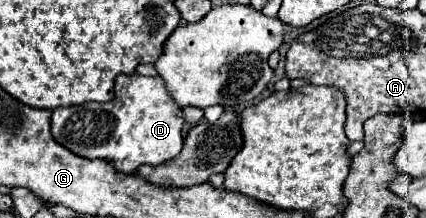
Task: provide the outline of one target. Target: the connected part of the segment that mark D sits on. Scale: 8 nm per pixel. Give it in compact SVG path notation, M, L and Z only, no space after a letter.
M119 75L113 101L57 107L51 117L51 133L57 143L85 159L109 161L121 173L133 173L143 163L159 165L179 155L183 125L183 113L171 103L163 79L141 75Z

